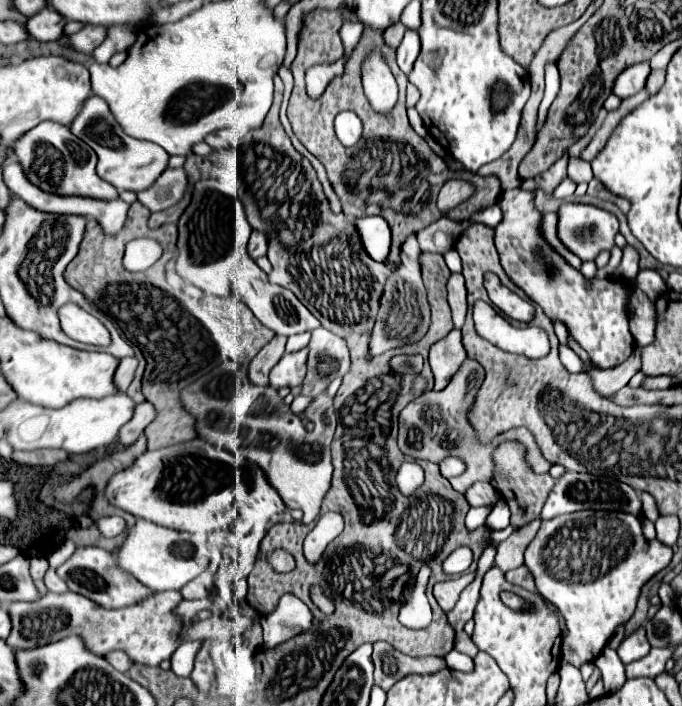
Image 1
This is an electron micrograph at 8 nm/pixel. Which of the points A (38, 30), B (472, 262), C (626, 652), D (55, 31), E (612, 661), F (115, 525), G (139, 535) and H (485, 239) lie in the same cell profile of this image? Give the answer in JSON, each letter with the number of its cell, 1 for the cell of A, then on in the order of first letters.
{"A":1,"B":2,"C":3,"D":1,"E":4,"F":5,"G":6,"H":2}

